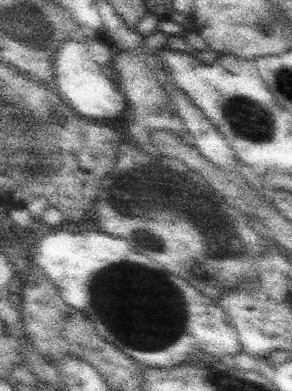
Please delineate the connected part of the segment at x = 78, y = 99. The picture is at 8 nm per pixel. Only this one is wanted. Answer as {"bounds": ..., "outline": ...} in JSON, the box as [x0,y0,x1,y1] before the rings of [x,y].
{"bounds":[53,39,127,119],"outline":[[[73,39],[65,41],[53,61],[53,79],[55,79],[55,91],[81,115],[81,117],[91,117],[91,119],[101,119],[101,117],[119,117],[127,105],[125,95],[119,91],[117,81],[113,79],[113,73],[103,71],[93,57],[89,55],[89,49],[83,43],[77,43]]]}

